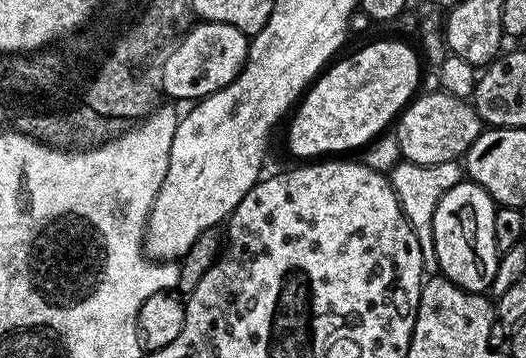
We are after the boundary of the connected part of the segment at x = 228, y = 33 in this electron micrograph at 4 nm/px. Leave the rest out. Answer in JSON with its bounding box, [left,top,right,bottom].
[159,21,249,100]

